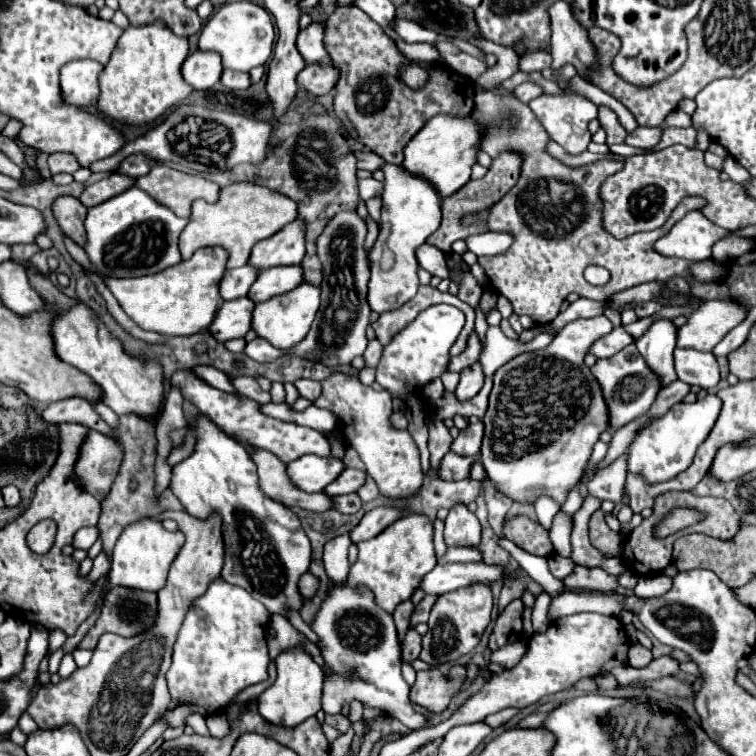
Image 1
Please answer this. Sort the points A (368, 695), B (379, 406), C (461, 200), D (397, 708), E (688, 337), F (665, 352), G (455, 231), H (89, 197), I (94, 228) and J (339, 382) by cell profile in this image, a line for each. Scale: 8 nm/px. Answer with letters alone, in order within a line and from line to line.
A D
B J
C G
E
F
H
I

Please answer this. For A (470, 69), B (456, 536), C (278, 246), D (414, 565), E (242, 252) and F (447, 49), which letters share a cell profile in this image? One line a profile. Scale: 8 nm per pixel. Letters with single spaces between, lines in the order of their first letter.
A F
B
C
D
E

